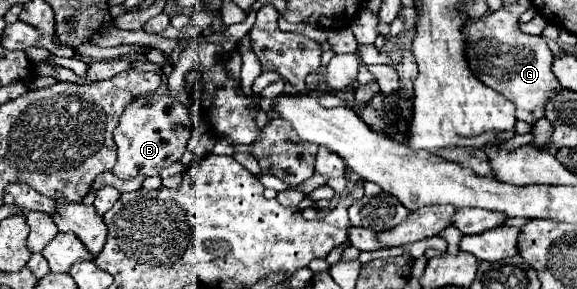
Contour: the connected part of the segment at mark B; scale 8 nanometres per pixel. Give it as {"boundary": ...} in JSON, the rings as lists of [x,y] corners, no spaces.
{"boundary":[[[152,93],[148,97],[134,99],[134,103],[130,103],[124,109],[114,129],[118,161],[112,173],[120,179],[134,179],[138,175],[144,175],[144,177],[160,175],[164,167],[176,163],[182,157],[182,153],[186,151],[190,131],[192,131],[190,113],[174,97],[166,93]]]}

